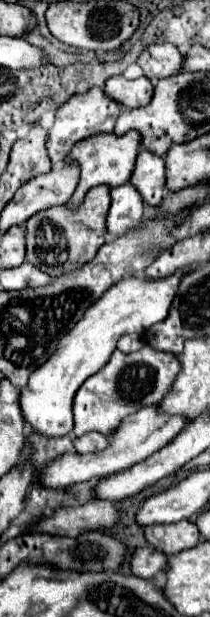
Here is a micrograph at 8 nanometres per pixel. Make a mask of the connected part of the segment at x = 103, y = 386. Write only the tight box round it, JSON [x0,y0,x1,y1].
[74,346,180,436]

